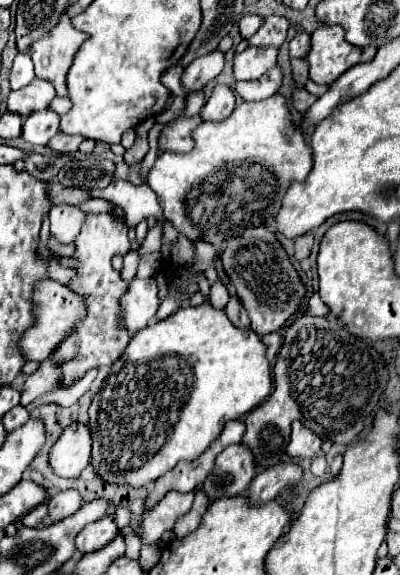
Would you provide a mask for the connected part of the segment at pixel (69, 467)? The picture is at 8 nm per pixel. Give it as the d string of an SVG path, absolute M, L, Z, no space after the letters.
M74 422L50 450L50 466L62 478L78 478L92 460L92 434L86 424Z

